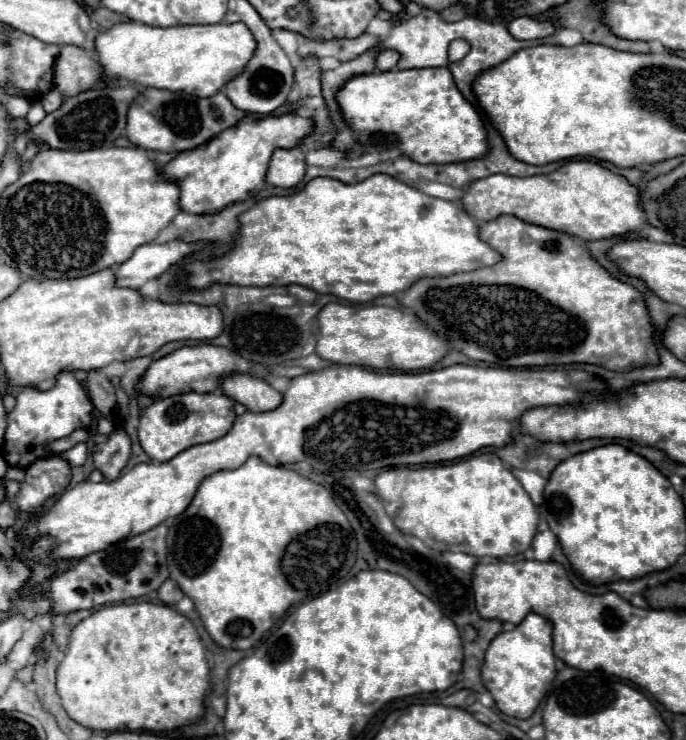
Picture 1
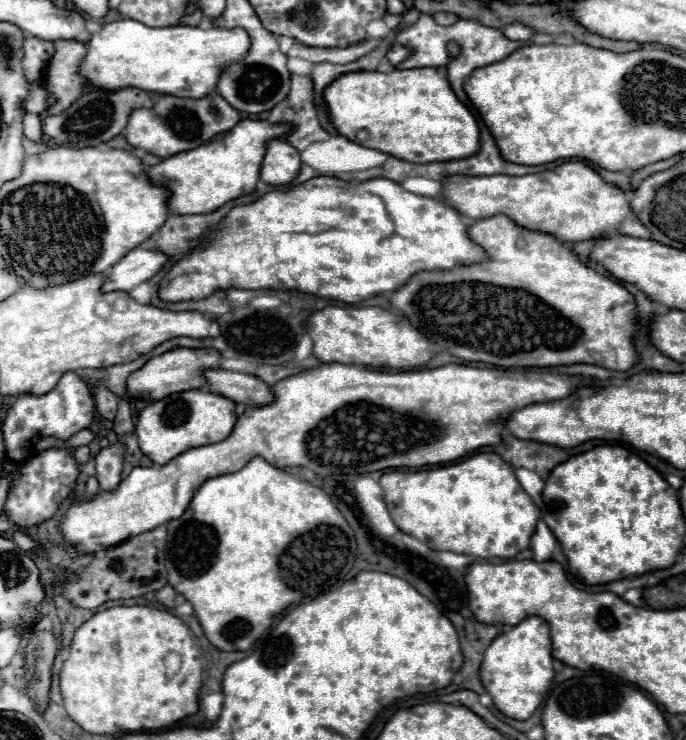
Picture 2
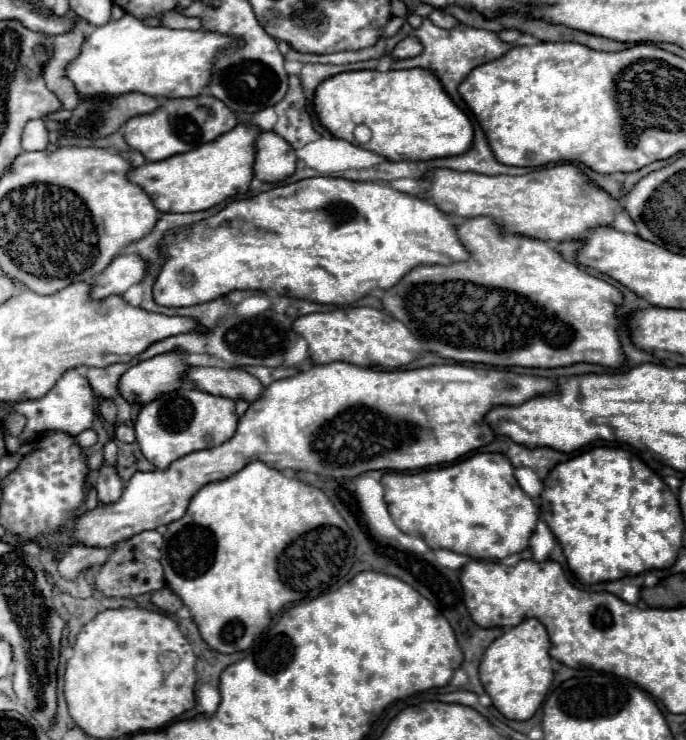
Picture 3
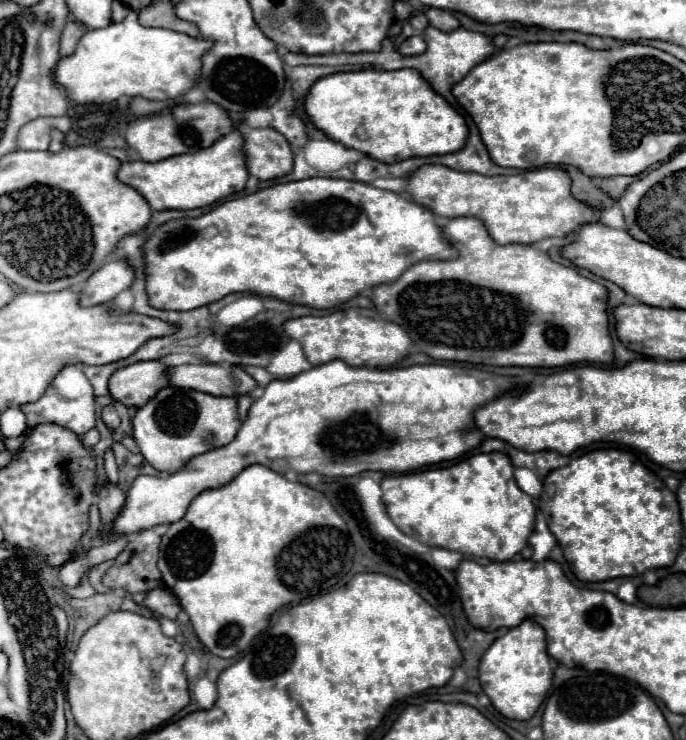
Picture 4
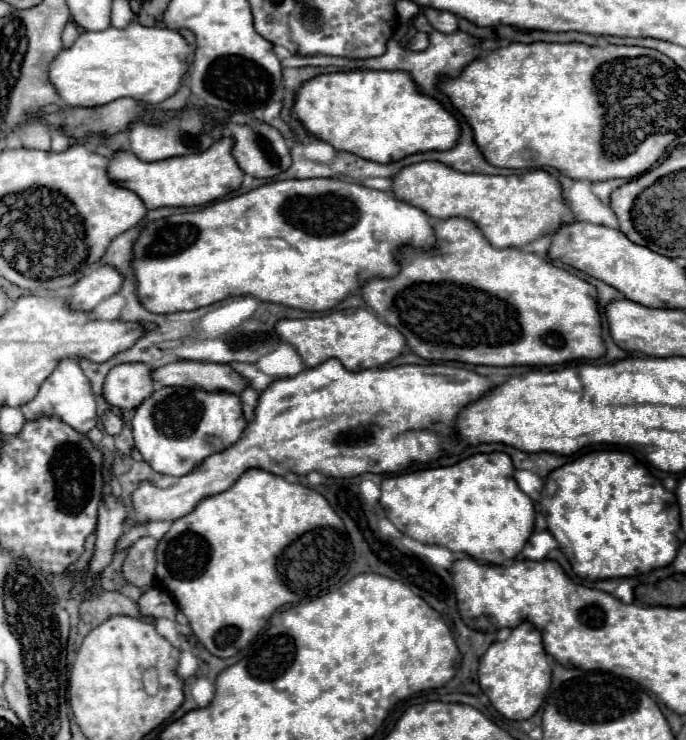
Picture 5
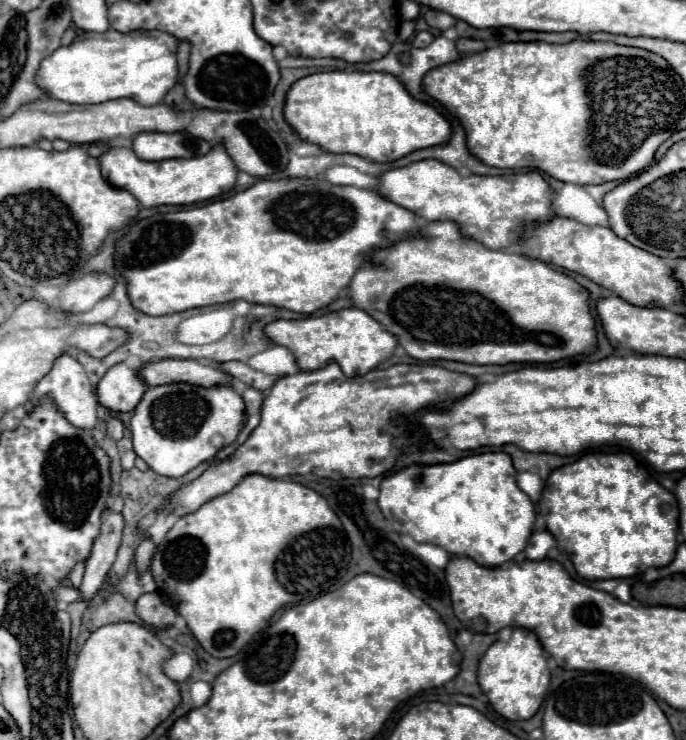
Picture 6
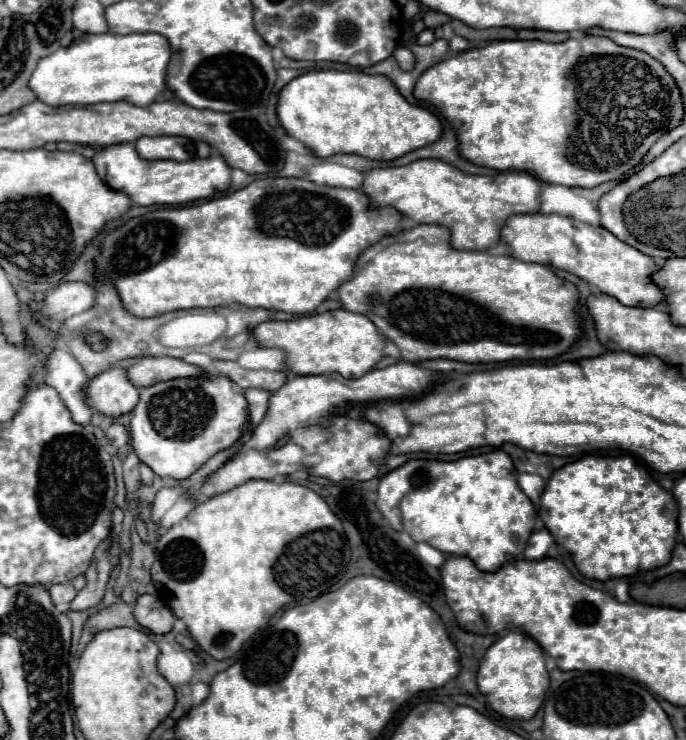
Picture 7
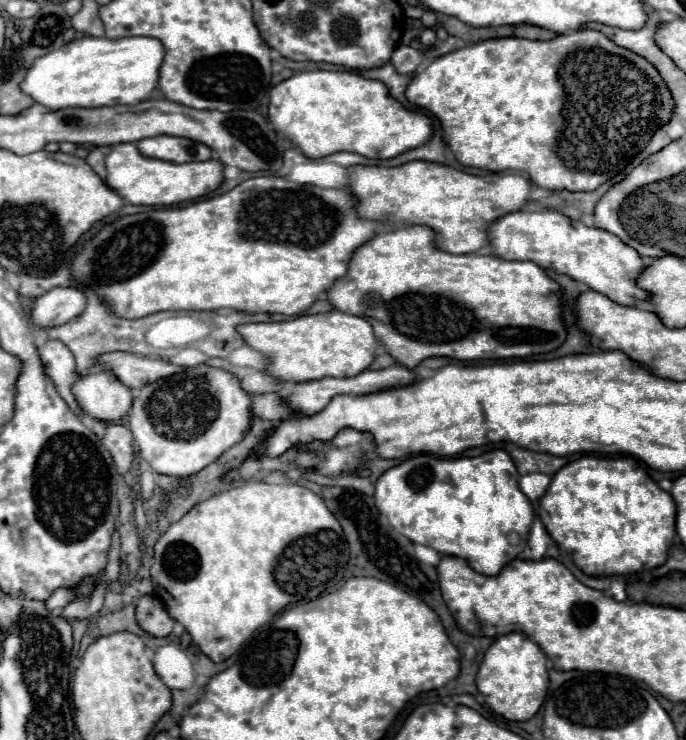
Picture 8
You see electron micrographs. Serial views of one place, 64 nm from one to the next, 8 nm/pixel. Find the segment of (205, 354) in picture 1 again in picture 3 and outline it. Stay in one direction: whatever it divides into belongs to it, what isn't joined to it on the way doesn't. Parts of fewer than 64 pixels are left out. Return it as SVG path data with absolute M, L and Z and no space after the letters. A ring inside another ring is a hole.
M182 352L160 354L160 356L154 356L150 360L138 362L136 366L128 368L118 380L118 392L130 404L148 404L148 402L156 400L160 394L176 390L182 384L184 370L186 370L186 364L182 364Z

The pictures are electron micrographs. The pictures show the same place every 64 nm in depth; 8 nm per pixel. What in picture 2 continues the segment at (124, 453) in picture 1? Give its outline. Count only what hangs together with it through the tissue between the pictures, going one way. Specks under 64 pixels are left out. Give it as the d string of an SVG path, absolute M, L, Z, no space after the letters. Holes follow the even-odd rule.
M108 446L102 448L100 454L96 456L96 478L100 484L102 492L114 492L120 484L120 472L122 472L122 456L124 456L124 446Z

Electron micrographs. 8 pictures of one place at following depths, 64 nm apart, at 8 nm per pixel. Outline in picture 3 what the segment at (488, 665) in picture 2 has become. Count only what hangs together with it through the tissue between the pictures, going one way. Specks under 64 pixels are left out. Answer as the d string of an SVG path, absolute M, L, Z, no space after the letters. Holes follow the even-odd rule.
M536 618L520 622L488 646L480 662L480 682L502 716L510 720L528 720L540 708L554 678L548 648L550 640L546 628Z

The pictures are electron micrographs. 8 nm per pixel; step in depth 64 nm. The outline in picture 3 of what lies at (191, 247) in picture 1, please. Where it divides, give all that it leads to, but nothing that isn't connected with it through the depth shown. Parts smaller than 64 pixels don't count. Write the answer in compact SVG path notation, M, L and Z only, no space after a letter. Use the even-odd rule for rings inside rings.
M130 252L116 256L104 270L92 280L92 290L90 298L92 300L104 300L108 296L120 296L124 294L130 286L138 284L144 278L146 262Z

